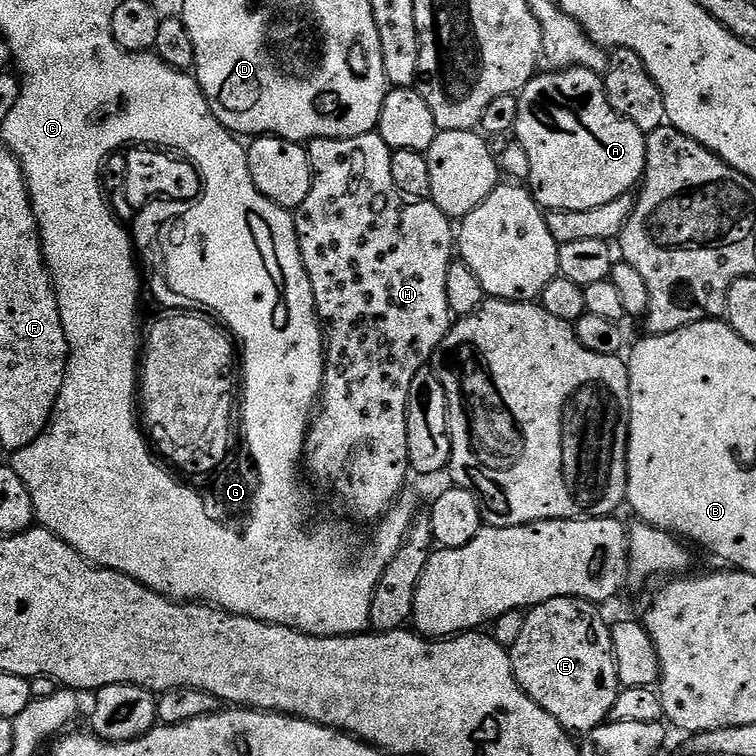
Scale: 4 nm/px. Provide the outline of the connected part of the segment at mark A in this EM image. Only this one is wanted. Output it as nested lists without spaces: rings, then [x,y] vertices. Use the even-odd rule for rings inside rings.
[[[589,68],[544,70],[533,76],[530,83],[524,87],[524,91],[518,96],[518,122],[514,129],[514,140],[515,143],[522,146],[522,150],[526,150],[526,155],[530,157],[530,174],[526,184],[537,204],[545,210],[594,210],[594,206],[606,206],[606,202],[614,202],[614,198],[629,195],[641,183],[644,175],[646,146],[648,145],[645,132],[638,130],[638,126],[634,126],[634,122],[630,122],[616,113],[614,106],[610,106],[610,102],[606,98],[601,73],[592,72]]]

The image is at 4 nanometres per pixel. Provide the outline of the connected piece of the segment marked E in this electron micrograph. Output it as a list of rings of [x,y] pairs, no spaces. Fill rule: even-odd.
[[[576,596],[550,598],[550,602],[542,602],[525,615],[522,634],[510,649],[512,672],[520,689],[569,734],[587,734],[604,724],[611,717],[614,702],[622,691],[612,649],[612,630],[609,621],[600,617],[600,611],[591,600],[580,600]]]

